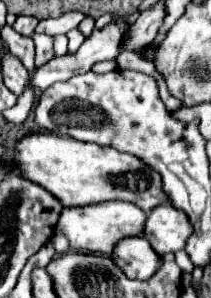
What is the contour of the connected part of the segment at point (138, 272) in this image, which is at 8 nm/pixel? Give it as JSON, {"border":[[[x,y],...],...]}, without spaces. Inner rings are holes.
{"border":[[[128,237],[116,243],[110,259],[128,275],[128,279],[148,279],[160,267],[160,255],[144,237]]]}

